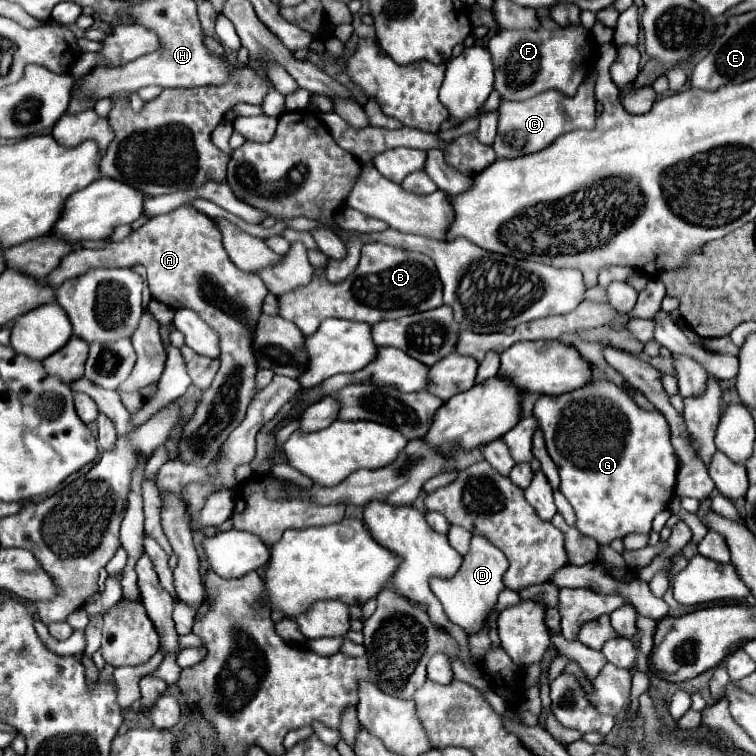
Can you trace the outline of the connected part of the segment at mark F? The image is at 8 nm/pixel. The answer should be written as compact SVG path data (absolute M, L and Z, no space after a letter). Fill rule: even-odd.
M541 17L537 29L499 29L489 39L487 49L495 65L495 91L503 99L511 99L511 101L523 101L547 89L557 89L569 97L575 95L577 87L583 83L583 79L591 69L589 59L593 57L593 43L589 39L589 31L583 25L561 27L551 17Z

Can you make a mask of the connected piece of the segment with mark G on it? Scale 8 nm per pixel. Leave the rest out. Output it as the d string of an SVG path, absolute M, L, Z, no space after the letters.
M591 365L591 381L581 387L581 389L575 389L571 393L563 393L563 395L541 395L535 403L535 409L533 409L533 415L539 423L539 429L543 431L543 437L545 437L545 445L547 445L547 451L551 455L551 459L555 461L557 469L559 469L559 475L561 475L561 493L567 497L567 501L571 503L571 507L575 509L575 515L577 515L577 529L587 535L587 537L593 537L599 545L609 545L613 539L617 537L625 537L629 533L649 533L651 531L651 521L657 513L665 511L671 503L671 497L673 497L673 491L675 491L675 483L677 483L677 457L675 457L675 451L669 443L669 425L667 425L667 419L663 417L663 413L659 411L643 411L627 393L623 387L617 387L607 375L603 369Z

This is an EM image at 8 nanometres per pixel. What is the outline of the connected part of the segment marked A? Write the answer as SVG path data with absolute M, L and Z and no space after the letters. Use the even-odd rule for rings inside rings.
M177 207L171 213L173 215L165 213L149 219L125 239L111 241L103 249L79 249L69 253L63 257L59 267L55 267L55 271L51 271L51 275L39 283L57 289L65 279L83 275L93 267L145 265L153 299L173 309L191 307L205 323L215 327L221 337L221 367L211 387L203 391L203 399L195 415L183 427L183 437L179 443L179 455L183 455L185 461L207 465L217 455L217 449L229 437L233 427L241 423L247 405L255 395L257 367L251 351L251 337L257 317L261 315L261 303L269 291L255 273L241 271L231 263L213 219L197 213L191 207Z

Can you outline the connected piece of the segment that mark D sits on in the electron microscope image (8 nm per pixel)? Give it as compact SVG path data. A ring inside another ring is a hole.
M481 535L471 537L471 551L465 555L461 569L455 573L453 579L431 579L431 591L441 601L447 619L459 627L463 627L469 635L479 631L485 613L497 603L499 591L503 585L503 573L507 571L509 563L503 551L499 551L489 539Z

